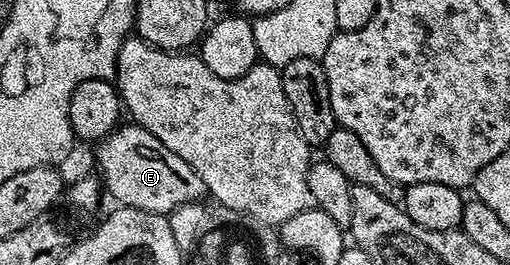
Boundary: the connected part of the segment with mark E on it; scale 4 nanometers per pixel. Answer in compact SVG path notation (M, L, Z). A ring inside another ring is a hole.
M136 122L128 123L114 128L96 145L97 164L101 167L99 179L104 191L108 195L110 192L120 207L147 210L160 216L168 216L184 204L198 203L206 195L203 178L179 154L171 154L155 134Z

